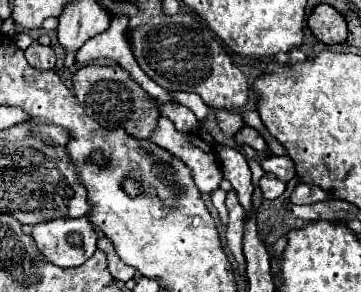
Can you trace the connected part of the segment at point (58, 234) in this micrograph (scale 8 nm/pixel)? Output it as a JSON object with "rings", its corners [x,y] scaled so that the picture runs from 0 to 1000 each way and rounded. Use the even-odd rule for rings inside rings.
{"rings":[[[230,740],[230,747],[158,747],[141,760],[108,760],[91,774],[86,795],[102,856],[125,877],[125,890],[136,890],[152,911],[169,918],[197,918],[197,911],[224,911],[235,890],[247,890],[263,863],[263,829],[269,829],[269,801],[252,774],[252,760]]]}

